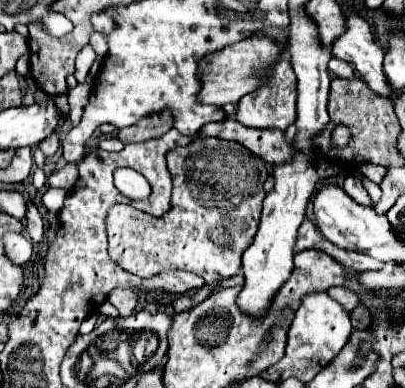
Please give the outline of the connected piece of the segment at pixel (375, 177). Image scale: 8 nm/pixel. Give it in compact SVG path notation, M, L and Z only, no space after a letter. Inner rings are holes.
M370 163L361 164L357 169L369 180L378 184L382 182L384 176L386 176L386 172L388 172L388 168Z

